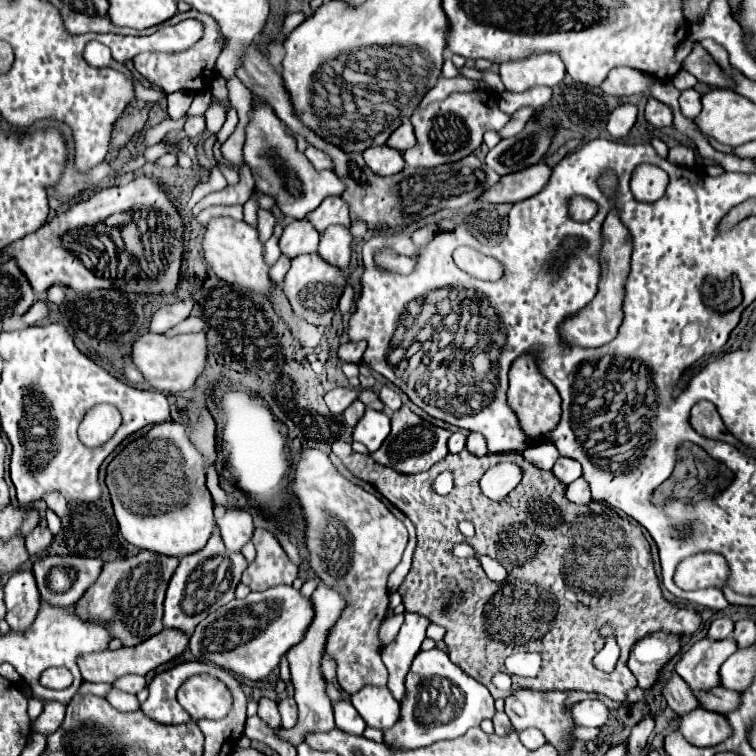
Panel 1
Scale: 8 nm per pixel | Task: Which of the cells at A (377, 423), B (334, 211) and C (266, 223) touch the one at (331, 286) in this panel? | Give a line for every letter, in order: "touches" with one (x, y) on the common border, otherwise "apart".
A: apart
B: apart
C: apart

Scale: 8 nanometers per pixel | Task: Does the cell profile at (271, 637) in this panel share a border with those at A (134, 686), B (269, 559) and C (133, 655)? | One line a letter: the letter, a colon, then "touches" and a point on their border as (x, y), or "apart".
A: apart
B: touches (271, 587)
C: touches (188, 643)

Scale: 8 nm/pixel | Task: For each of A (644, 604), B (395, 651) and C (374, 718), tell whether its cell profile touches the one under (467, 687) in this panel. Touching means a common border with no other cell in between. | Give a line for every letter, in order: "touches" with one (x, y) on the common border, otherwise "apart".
A: touches (469, 675)
B: touches (407, 674)
C: touches (397, 720)

